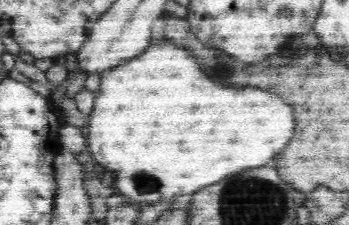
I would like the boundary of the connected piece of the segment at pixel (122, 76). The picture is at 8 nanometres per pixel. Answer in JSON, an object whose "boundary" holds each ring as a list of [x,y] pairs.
{"boundary":[[[160,41],[135,58],[102,73],[100,85],[93,92],[94,109],[86,126],[88,151],[99,167],[113,173],[110,183],[117,194],[133,204],[147,206],[168,198],[184,198],[234,172],[264,166],[292,140],[294,118],[290,106],[258,88],[222,90],[220,84],[214,84],[200,70],[194,58],[196,55],[190,54],[188,48]]]}

